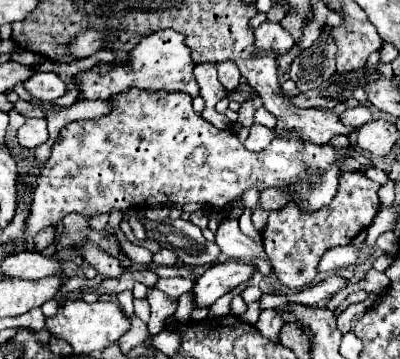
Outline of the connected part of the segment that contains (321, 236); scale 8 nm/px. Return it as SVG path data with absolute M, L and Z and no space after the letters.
M342 172L340 186L332 202L316 212L302 212L298 204L288 202L284 208L270 212L268 222L262 230L264 250L272 262L272 270L280 284L288 288L306 288L312 276L318 274L318 260L332 246L350 244L362 230L366 230L376 212L380 210L378 200L380 184L372 182L364 172Z

